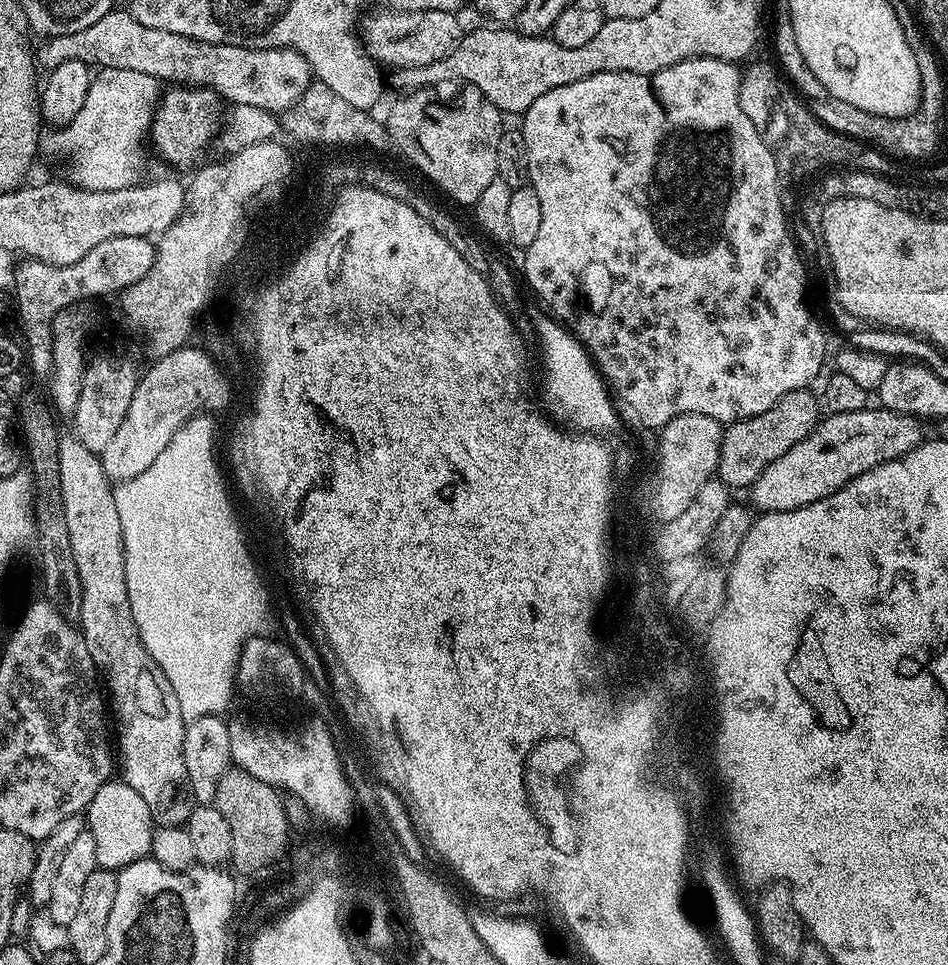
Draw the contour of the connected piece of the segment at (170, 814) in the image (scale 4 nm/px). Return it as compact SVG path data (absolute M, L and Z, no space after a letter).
M67 434L59 437L60 444L58 446L58 474L60 475L60 506L64 510L66 518L66 530L70 530L70 546L74 554L74 566L78 566L78 578L80 579L80 593L82 594L82 602L80 603L80 618L78 627L81 636L86 642L86 650L90 650L90 658L96 663L99 675L102 677L103 683L106 685L107 695L110 697L110 708L116 711L116 724L114 720L114 728L120 731L120 744L118 740L118 768L122 773L122 779L125 784L134 786L134 790L138 790L138 794L142 794L142 798L152 807L152 818L157 825L160 826L184 826L188 823L188 816L193 810L193 805L180 804L180 791L185 791L188 775L186 774L186 766L182 758L182 742L184 741L184 730L186 727L186 717L183 708L178 706L178 698L176 697L176 689L168 685L167 679L161 676L159 671L154 667L150 654L142 646L138 628L134 622L133 613L130 610L130 598L126 590L126 549L122 542L122 518L120 517L120 506L118 496L114 491L114 484L110 477L103 469L101 457L95 452L86 450L86 446L82 446L82 442L76 440L75 435Z

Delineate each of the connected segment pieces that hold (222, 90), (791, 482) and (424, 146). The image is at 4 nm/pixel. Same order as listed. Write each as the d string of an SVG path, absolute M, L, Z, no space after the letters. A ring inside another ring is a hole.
M128 10L107 12L102 18L98 18L98 22L94 22L94 26L86 26L86 30L78 30L78 34L49 36L41 44L44 45L41 46L40 52L38 48L38 60L41 65L44 63L45 69L48 70L58 67L62 62L77 60L97 69L134 71L140 75L153 76L159 82L172 80L168 82L211 88L225 101L232 100L233 105L260 107L275 114L284 113L295 106L314 80L312 67L306 62L306 58L299 56L292 48L243 48L233 44L207 44L204 40L191 40L170 30L154 30L150 26L142 26L142 22L133 18Z
M879 406L866 407L850 414L838 414L837 412L825 415L816 429L802 442L790 446L782 458L774 458L762 474L752 483L750 489L750 504L757 513L785 512L786 510L798 510L807 504L818 502L830 494L834 494L842 486L846 486L858 474L866 474L866 470L874 470L874 466L882 466L882 462L896 460L899 456L905 456L911 448L916 448L926 440L924 428L915 416L905 416L903 412L889 412Z
M461 87L453 104L436 100L432 92L412 92L404 96L386 117L392 143L425 176L433 180L446 195L460 204L475 206L482 190L497 178L498 140L502 131L502 113L484 97L482 90Z

